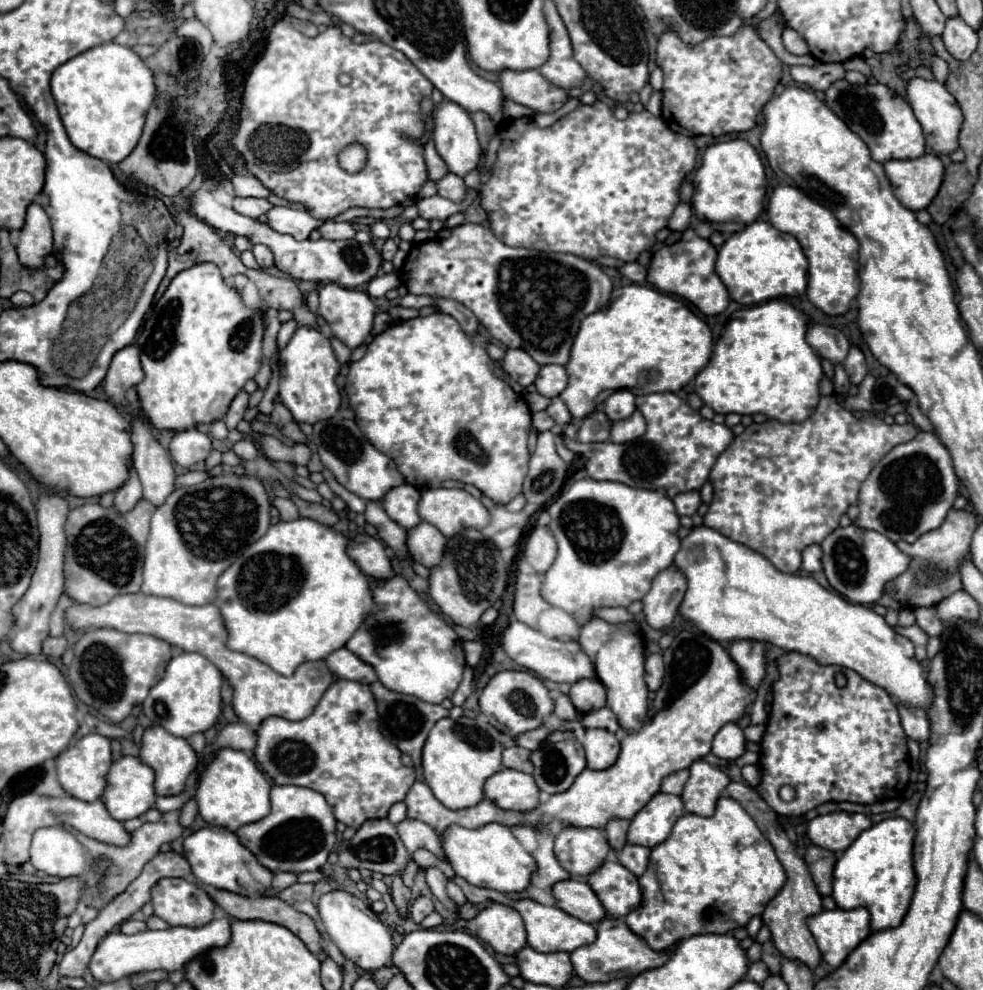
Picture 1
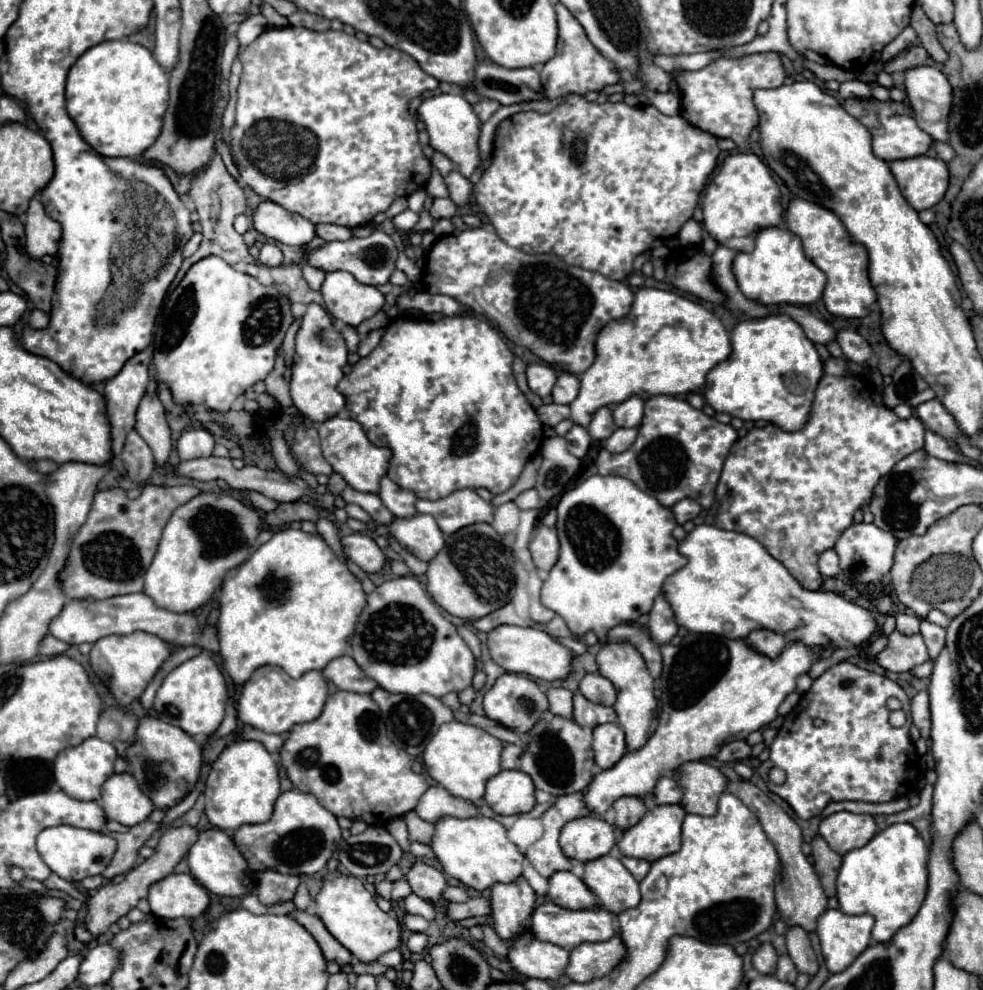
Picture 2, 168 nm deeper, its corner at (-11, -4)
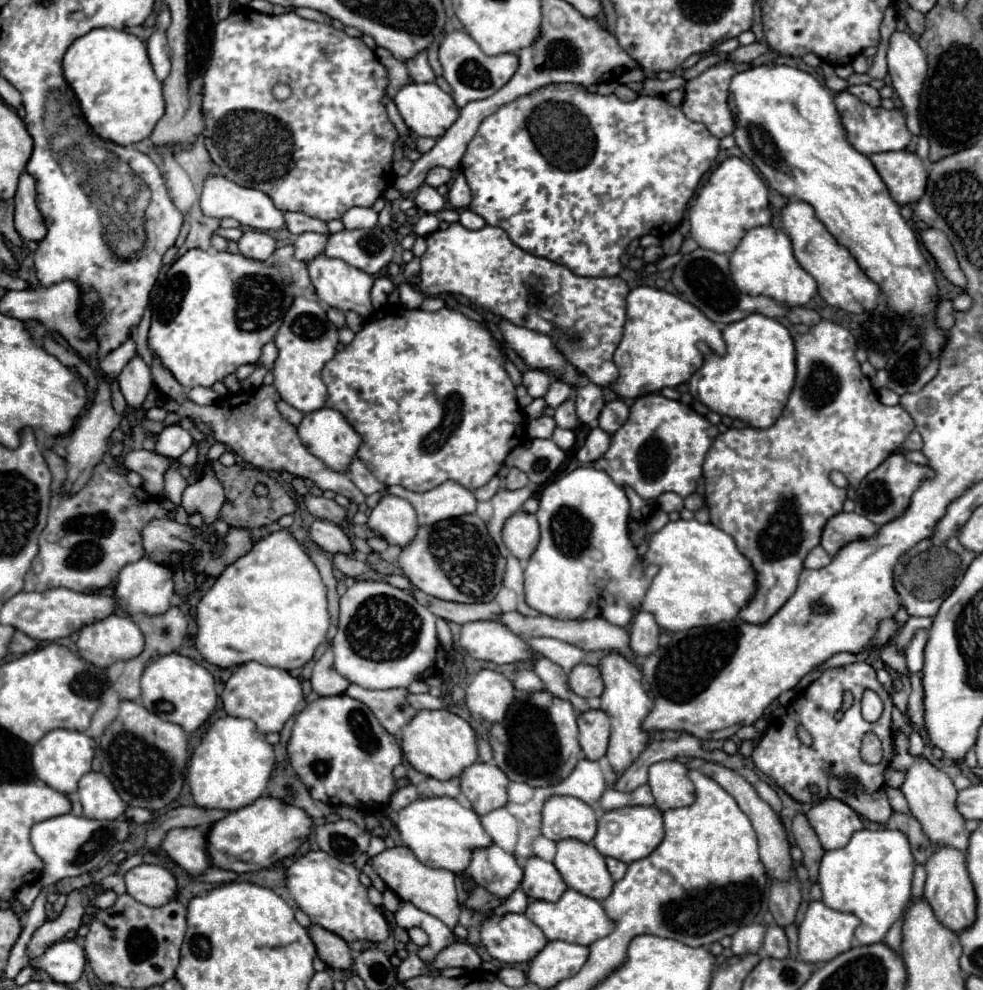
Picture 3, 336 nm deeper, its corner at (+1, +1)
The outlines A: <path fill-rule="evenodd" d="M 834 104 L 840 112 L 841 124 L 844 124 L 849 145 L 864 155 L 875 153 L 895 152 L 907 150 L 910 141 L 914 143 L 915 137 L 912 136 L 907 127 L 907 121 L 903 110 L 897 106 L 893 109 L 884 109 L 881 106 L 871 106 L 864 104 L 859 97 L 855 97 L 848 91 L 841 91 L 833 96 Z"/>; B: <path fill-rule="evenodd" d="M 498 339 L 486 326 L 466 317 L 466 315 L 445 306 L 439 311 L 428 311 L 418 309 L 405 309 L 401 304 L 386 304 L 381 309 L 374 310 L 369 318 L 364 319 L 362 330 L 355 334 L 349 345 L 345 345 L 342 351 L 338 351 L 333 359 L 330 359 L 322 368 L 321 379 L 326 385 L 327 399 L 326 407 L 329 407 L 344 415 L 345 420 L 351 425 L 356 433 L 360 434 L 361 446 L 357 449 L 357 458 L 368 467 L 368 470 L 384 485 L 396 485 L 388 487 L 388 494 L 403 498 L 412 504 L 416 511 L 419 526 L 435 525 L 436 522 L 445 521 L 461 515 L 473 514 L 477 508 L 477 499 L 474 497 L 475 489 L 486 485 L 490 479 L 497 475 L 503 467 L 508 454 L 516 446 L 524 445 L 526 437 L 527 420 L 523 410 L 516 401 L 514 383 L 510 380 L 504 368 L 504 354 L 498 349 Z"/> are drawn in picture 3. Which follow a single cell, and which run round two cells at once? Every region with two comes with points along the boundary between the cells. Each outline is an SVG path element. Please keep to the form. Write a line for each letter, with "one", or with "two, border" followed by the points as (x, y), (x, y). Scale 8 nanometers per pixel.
A: one
B: two, border (396, 485), (401, 485), (416, 492), (423, 492), (445, 480), (455, 480), (472, 492)

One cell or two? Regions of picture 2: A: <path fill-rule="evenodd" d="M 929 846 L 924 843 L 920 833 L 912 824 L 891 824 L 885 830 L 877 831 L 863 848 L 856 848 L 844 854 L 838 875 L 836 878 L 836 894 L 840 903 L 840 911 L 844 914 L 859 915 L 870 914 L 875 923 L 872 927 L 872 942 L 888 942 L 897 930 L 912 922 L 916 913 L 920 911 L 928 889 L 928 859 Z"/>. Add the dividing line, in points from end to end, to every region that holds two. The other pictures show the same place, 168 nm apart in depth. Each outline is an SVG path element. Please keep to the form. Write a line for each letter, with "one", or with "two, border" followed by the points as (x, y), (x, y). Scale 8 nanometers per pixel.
A: one

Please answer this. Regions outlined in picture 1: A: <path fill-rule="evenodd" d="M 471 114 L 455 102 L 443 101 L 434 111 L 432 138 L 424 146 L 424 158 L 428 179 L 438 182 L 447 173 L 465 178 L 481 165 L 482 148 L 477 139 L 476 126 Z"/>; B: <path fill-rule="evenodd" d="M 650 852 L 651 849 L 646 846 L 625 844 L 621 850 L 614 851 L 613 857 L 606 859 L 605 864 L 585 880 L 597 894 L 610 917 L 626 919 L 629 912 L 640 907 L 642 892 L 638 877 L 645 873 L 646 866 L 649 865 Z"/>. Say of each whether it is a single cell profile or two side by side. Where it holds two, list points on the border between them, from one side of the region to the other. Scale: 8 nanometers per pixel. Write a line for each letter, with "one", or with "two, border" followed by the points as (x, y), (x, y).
A: two, border (431, 138), (437, 153), (446, 163), (449, 172)
B: two, border (612, 857), (625, 867), (638, 876)

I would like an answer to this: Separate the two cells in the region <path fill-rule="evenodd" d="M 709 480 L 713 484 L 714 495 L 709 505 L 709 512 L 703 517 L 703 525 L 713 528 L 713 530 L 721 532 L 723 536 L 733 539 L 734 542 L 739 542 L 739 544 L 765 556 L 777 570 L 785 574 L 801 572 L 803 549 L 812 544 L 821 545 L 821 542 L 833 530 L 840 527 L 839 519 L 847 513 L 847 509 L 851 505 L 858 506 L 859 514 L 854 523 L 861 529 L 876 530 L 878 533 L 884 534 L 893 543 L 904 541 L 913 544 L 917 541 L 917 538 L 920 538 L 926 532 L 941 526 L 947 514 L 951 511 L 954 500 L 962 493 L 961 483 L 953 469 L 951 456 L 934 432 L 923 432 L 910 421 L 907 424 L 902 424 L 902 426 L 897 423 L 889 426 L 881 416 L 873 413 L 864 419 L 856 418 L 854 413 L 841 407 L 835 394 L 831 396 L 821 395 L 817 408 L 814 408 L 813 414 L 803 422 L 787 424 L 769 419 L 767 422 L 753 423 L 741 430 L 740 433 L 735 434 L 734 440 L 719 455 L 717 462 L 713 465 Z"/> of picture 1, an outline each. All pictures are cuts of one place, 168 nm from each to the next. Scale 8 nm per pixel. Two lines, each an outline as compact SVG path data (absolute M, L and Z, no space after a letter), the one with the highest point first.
M835 394L831 396L821 395L817 408L814 408L813 414L803 422L787 424L778 422L778 420L775 419L769 419L767 422L753 423L751 426L749 425L741 430L740 433L734 435L734 440L729 447L719 455L717 462L715 462L713 469L711 469L709 480L711 484L713 484L714 495L709 505L709 512L703 517L703 525L713 528L713 530L721 532L723 536L733 539L734 542L739 542L739 544L747 546L747 548L750 548L754 552L765 556L777 570L785 574L801 572L803 549L812 544L821 545L821 542L823 542L833 530L840 527L839 519L843 514L847 513L847 509L851 507L851 505L856 505L858 502L861 484L866 480L867 475L873 470L873 467L875 467L879 460L892 448L902 444L902 442L909 442L909 440L915 438L915 435L917 435L919 431L920 430L910 421L908 421L907 424L902 424L902 426L897 423L889 426L881 416L873 413L864 419L856 418L854 413L841 407Z
M920 430L915 438L909 442L902 442L892 448L861 484L858 502L859 514L854 521L861 529L876 530L884 534L891 542L899 541L913 544L926 532L939 528L949 511L951 511L954 500L962 493L961 483L955 474L951 456L934 432L923 432Z

